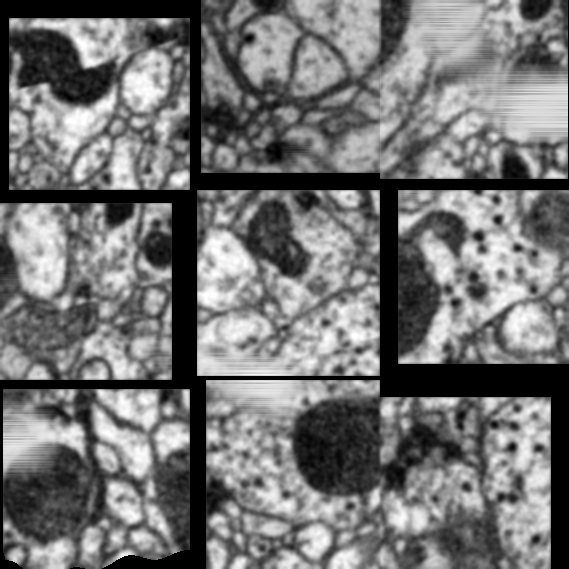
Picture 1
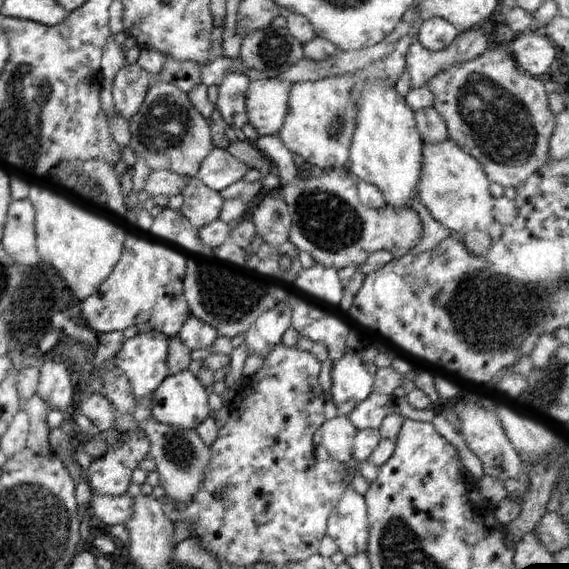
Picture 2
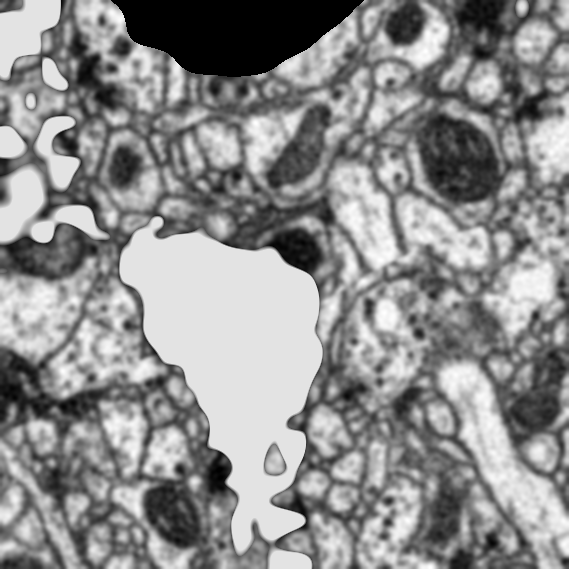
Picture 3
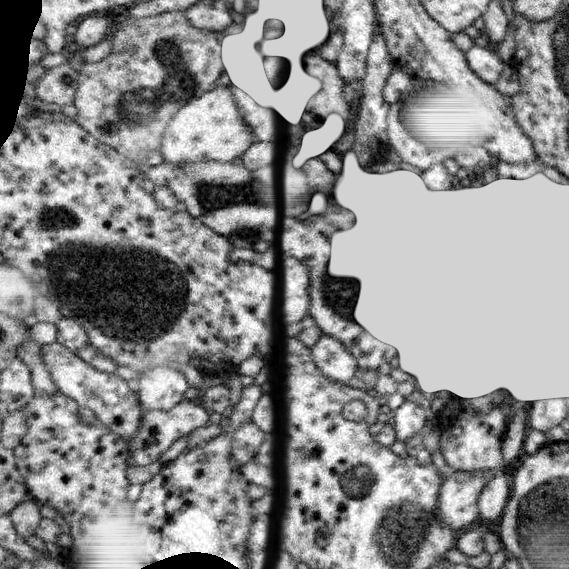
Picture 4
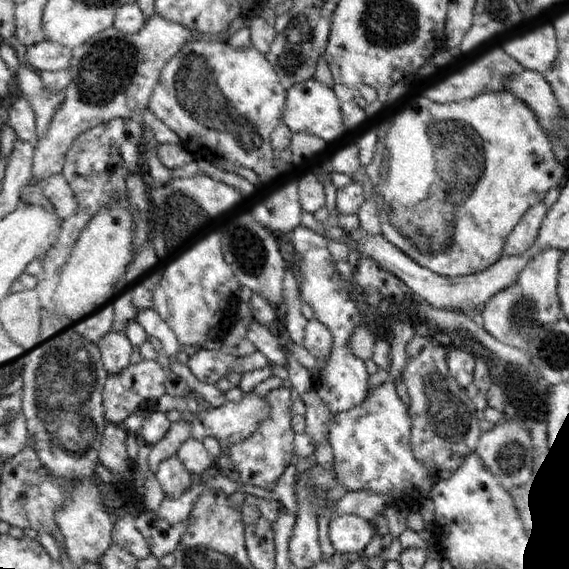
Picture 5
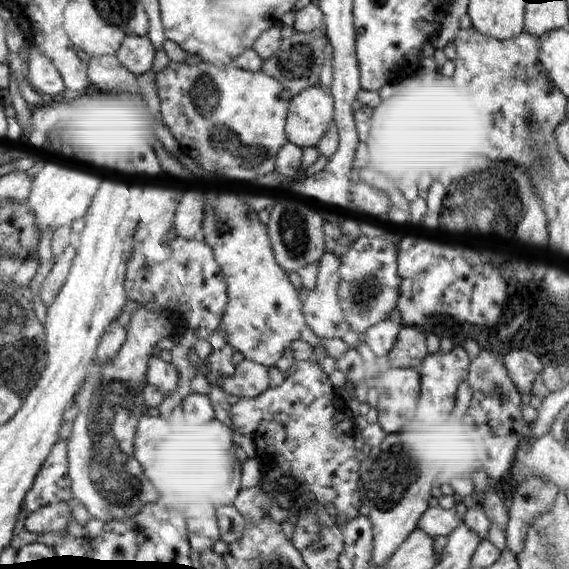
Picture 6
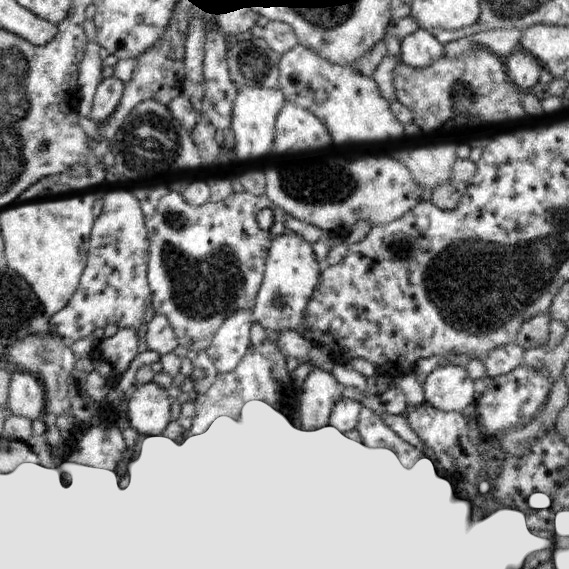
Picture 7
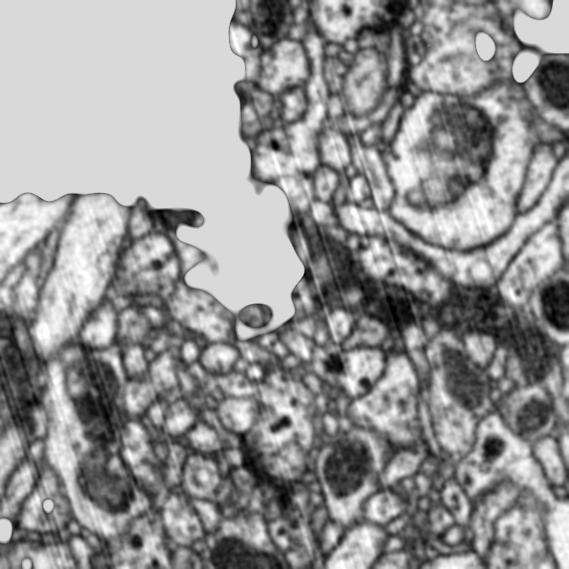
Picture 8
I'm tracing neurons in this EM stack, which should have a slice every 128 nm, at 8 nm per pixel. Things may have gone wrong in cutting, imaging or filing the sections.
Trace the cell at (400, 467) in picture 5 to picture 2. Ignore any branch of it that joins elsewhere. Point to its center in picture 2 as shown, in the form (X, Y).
(145, 357)

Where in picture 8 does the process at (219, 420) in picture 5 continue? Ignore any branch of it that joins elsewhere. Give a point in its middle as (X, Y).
(237, 416)

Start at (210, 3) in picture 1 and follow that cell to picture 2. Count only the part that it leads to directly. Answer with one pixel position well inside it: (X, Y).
(257, 12)

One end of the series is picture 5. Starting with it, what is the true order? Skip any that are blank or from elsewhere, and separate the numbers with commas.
5, 8, 6, 3, 2, 7, 4, 1

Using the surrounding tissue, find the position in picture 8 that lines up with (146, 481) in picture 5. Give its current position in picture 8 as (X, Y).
(167, 472)

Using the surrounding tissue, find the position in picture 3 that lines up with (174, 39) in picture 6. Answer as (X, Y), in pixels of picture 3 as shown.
(349, 59)

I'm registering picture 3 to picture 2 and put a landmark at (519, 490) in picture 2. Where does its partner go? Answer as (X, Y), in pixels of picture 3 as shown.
(502, 541)

